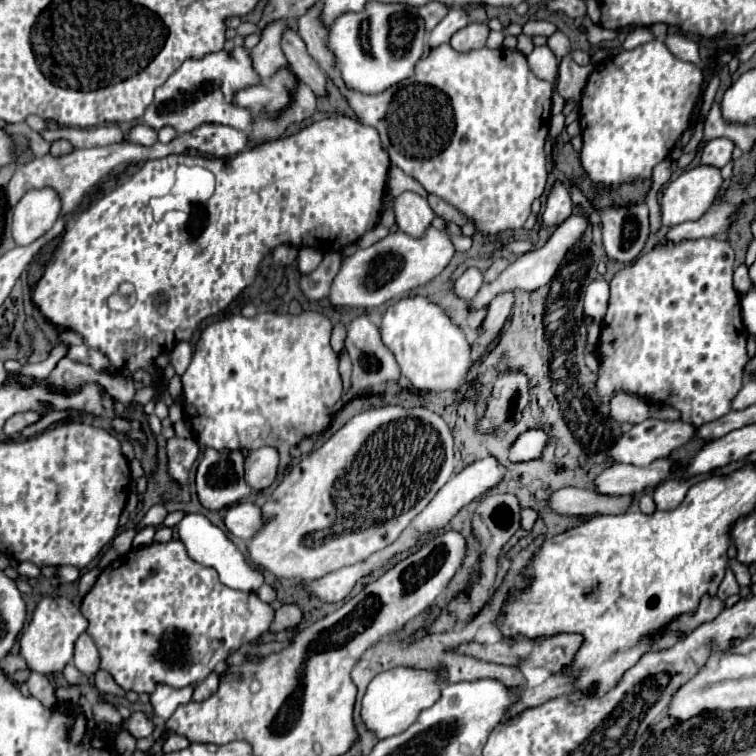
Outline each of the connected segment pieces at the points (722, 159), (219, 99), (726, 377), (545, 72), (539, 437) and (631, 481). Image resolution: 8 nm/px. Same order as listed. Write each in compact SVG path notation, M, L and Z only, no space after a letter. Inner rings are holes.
M712 139L704 151L702 151L702 157L700 157L700 163L702 165L710 165L710 167L716 167L716 169L722 169L730 159L732 159L732 151L734 151L734 143L730 139Z
M234 47L232 53L218 51L204 59L186 59L180 69L176 69L164 85L156 89L154 103L142 115L142 125L152 129L162 129L164 125L174 127L178 133L190 133L204 123L222 123L246 131L250 127L250 111L232 105L232 95L238 89L258 83L260 77L254 73L250 55L244 47Z
M684 239L680 243L658 243L652 251L640 255L632 265L624 267L622 271L618 271L612 281L610 281L610 305L608 311L604 315L602 321L602 333L600 333L600 343L598 343L598 373L596 373L596 383L594 383L594 393L598 395L600 401L610 403L610 399L624 391L630 395L638 395L642 399L646 399L648 403L664 403L670 405L674 409L680 411L682 421L694 427L700 427L704 423L716 421L718 417L726 415L730 411L730 403L736 397L736 393L742 387L742 371L744 365L748 363L748 355L746 355L746 339L748 339L748 329L742 323L740 317L740 297L734 289L732 283L732 273L734 273L734 249L730 247L728 241L720 241L720 239Z
M542 45L542 47L534 47L534 51L526 57L528 59L528 67L530 71L544 79L544 81L550 81L552 87L556 87L556 75L558 75L558 59L554 57L554 53Z
M530 429L522 433L510 451L510 461L516 463L516 461L528 461L528 459L540 457L546 441L548 441L548 435L540 429Z
M658 459L648 467L636 465L610 465L594 479L594 491L600 495L630 495L654 489L672 471L668 459Z

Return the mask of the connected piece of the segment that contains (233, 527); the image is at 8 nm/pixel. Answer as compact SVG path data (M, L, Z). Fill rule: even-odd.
M240 501L222 511L226 529L238 539L250 539L262 527L262 513L250 501Z

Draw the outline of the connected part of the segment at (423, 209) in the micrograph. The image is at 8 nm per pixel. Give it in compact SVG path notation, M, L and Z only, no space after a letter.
M404 191L396 197L394 213L396 225L412 237L420 237L434 219L434 211L430 209L428 201L414 191Z

